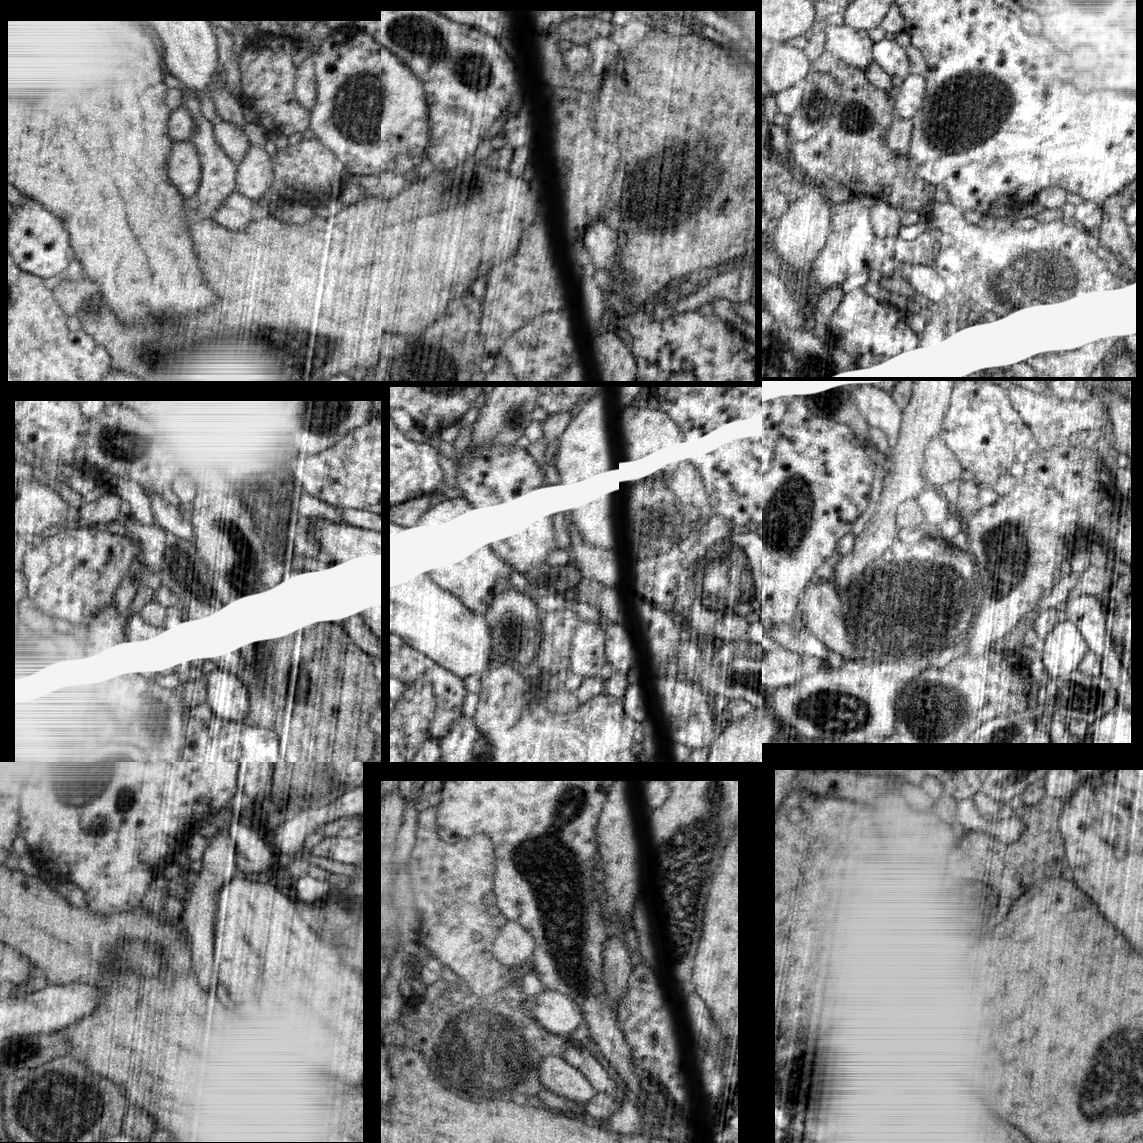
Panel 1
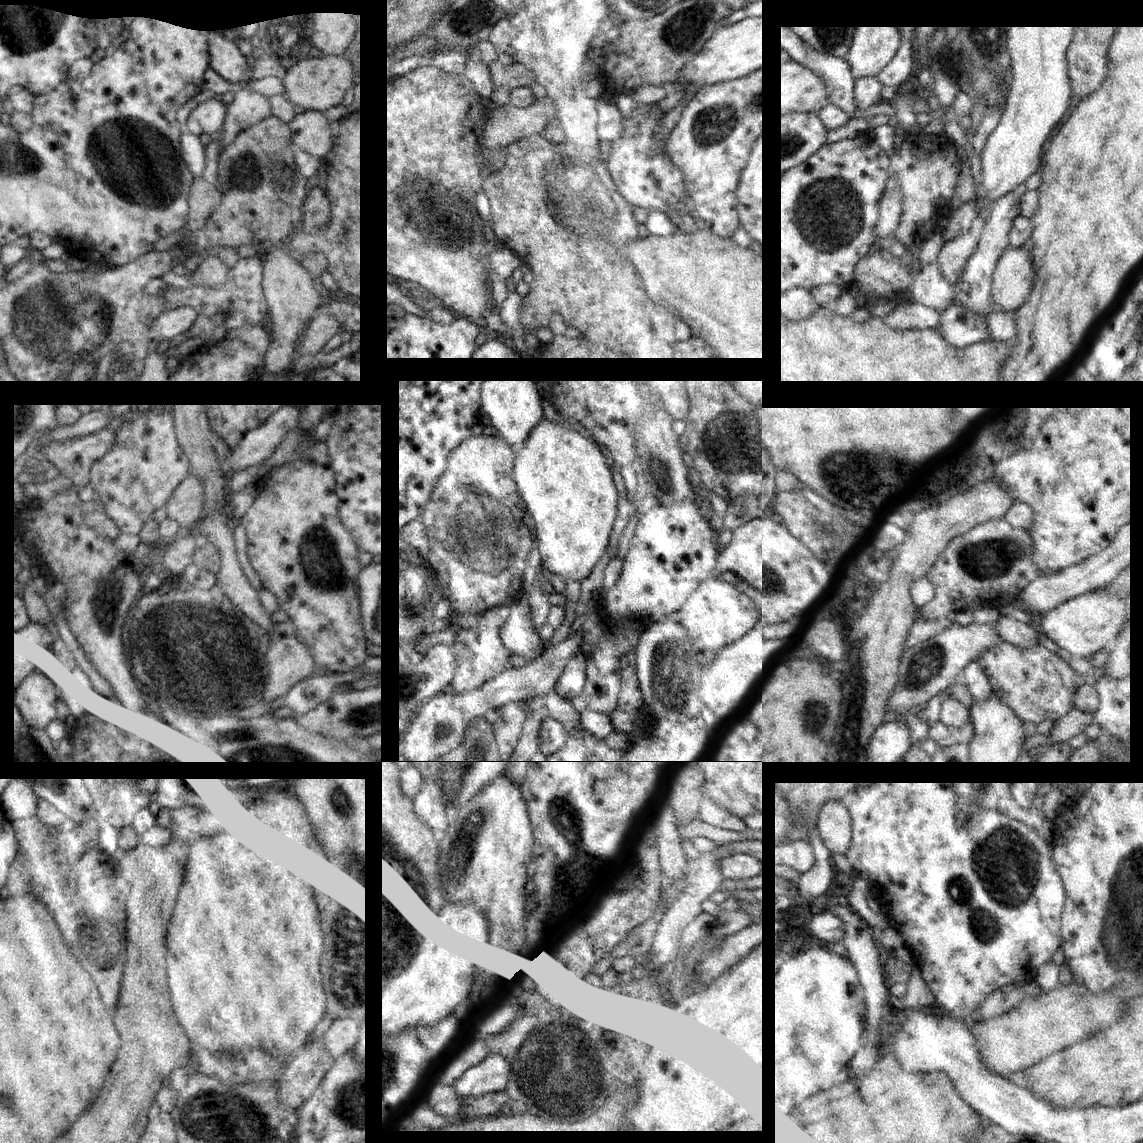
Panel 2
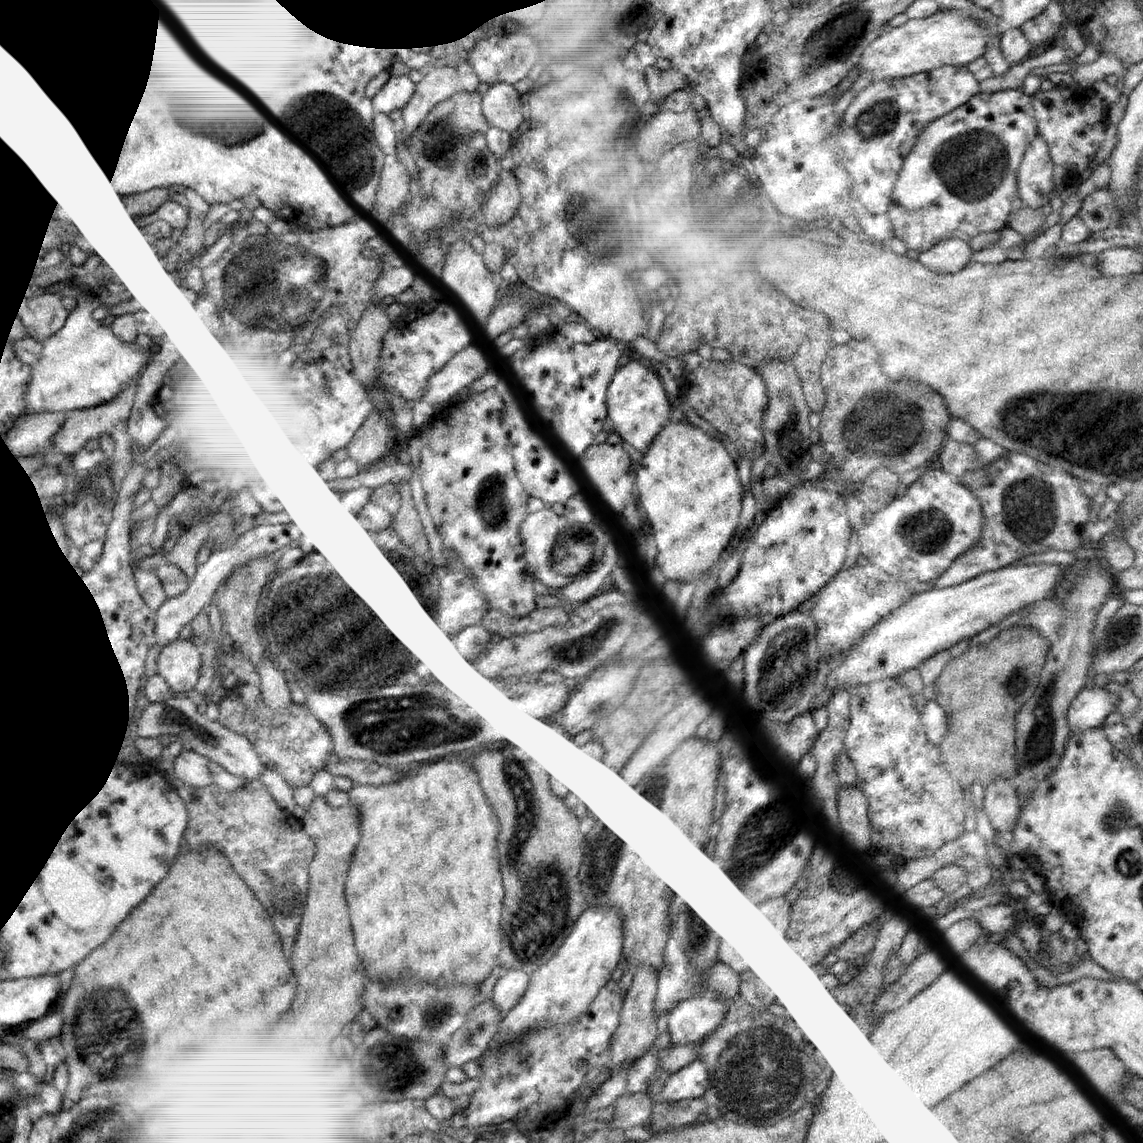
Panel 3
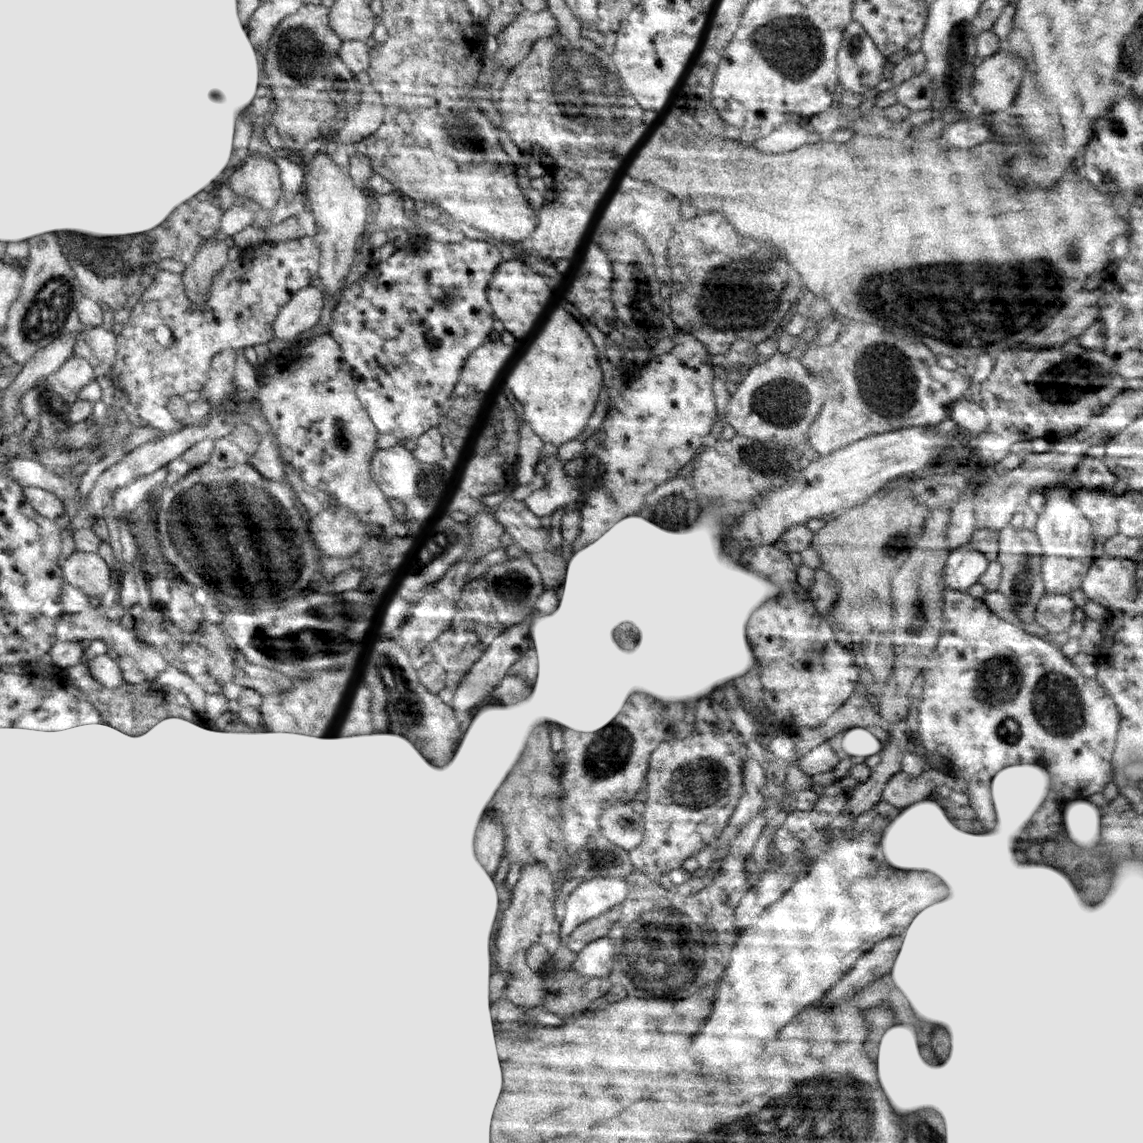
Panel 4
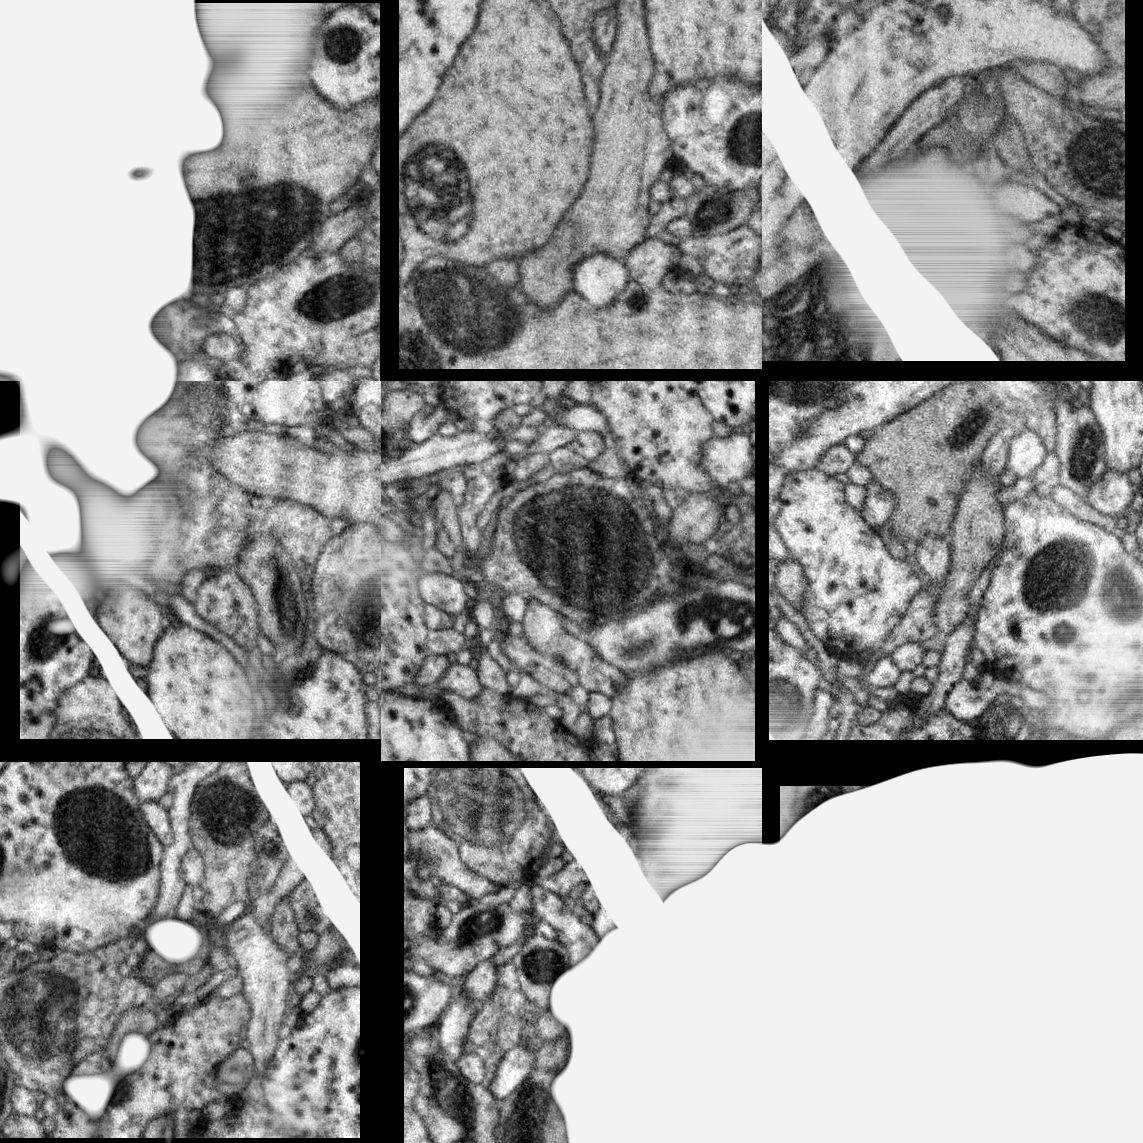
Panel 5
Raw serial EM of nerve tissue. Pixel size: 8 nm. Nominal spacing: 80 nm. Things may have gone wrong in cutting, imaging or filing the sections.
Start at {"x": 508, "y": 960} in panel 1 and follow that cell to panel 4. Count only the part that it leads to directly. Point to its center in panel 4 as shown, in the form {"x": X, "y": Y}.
{"x": 623, "y": 825}

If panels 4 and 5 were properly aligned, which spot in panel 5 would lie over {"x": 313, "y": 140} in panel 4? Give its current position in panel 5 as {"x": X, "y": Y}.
{"x": 236, "y": 901}

